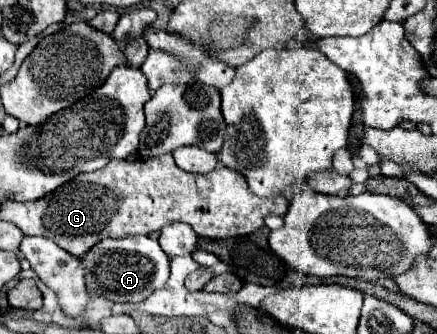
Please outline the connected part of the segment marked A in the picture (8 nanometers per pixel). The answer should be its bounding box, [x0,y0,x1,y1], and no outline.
[82,236,170,302]

